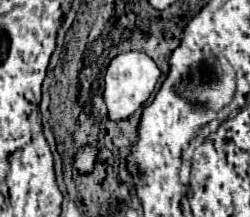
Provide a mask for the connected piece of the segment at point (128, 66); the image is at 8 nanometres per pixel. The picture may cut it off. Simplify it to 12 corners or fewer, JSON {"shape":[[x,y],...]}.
{"shape":[[145,53],[117,55],[105,73],[109,119],[135,113],[161,71]]}

